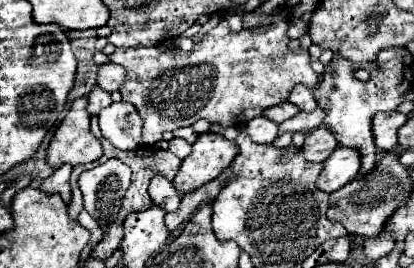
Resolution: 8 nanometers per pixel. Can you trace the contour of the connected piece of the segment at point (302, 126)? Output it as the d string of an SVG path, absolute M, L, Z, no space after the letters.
M315 109L315 111L311 111L311 113L297 113L295 117L291 117L291 119L287 119L287 121L283 121L281 125L279 125L279 135L283 135L283 133L309 133L309 131L313 131L313 129L317 129L319 125L321 125L321 121L323 121L323 117L325 117L325 111L323 109Z

